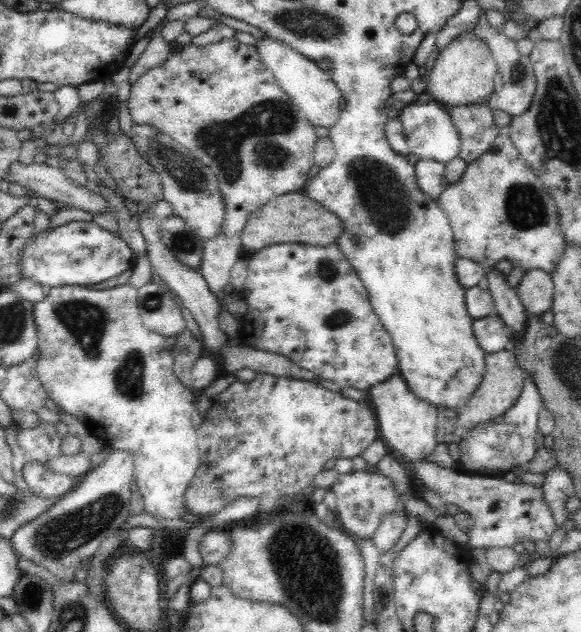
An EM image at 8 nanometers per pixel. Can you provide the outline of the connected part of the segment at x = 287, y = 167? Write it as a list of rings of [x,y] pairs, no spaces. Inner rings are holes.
[[[234,38],[206,47],[176,47],[164,63],[150,69],[133,84],[129,99],[133,123],[156,127],[182,144],[206,165],[219,181],[226,206],[223,226],[214,239],[205,243],[198,270],[218,300],[220,329],[231,339],[238,338],[244,325],[228,311],[223,299],[227,295],[224,289],[230,284],[230,270],[240,259],[240,251],[243,250],[241,232],[250,214],[258,211],[267,201],[304,189],[308,172],[315,165],[313,153],[318,137],[314,132],[314,125],[300,112],[280,88],[274,75],[261,63],[255,47],[243,45]]]

